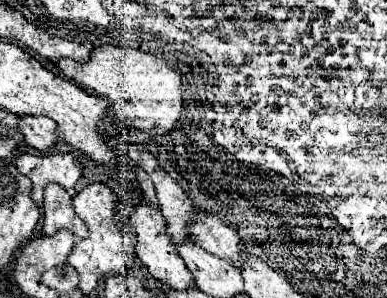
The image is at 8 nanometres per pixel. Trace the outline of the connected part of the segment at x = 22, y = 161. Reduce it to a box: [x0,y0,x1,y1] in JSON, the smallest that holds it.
[16,154,80,204]

